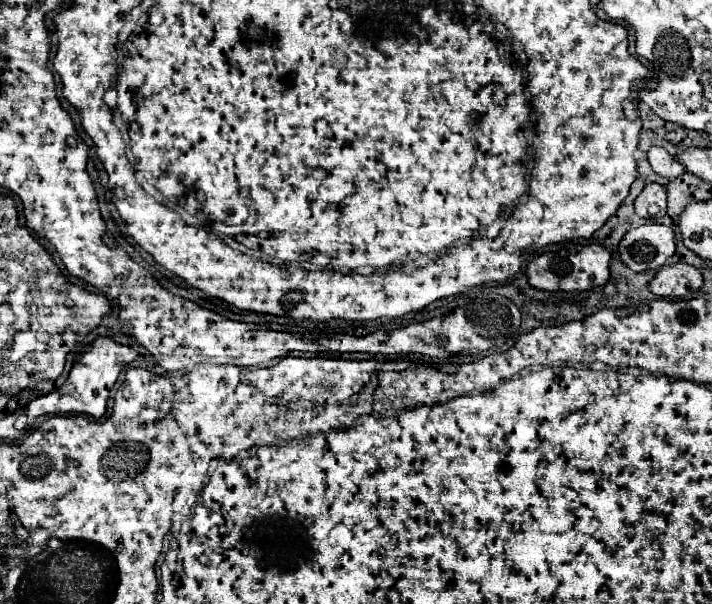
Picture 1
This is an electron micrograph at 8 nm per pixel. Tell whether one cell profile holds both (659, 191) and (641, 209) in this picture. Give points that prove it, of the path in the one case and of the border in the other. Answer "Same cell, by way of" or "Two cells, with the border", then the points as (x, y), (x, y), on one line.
Same cell, by way of (645, 194)

